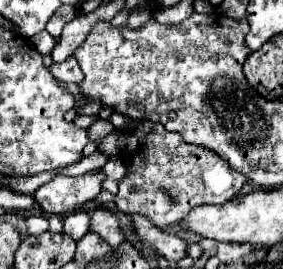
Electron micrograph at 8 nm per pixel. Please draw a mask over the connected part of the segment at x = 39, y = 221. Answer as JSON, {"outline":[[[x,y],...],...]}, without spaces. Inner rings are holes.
{"outline":[[[32,216],[32,218],[26,218],[26,226],[30,234],[42,234],[48,230],[48,220],[44,216]]]}

